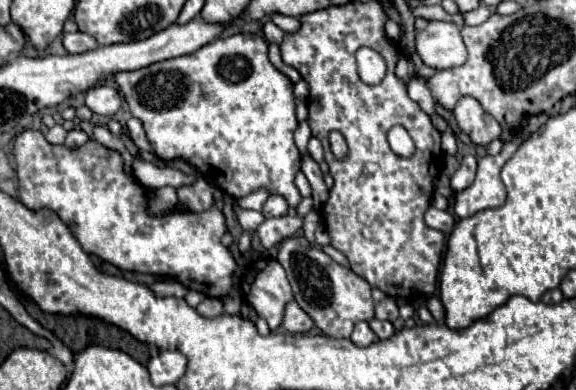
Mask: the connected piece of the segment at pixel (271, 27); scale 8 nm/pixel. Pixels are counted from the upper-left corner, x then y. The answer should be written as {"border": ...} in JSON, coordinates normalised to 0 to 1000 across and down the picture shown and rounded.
{"border":[[[462,56],[462,62],[458,62],[458,92],[462,92],[465,108],[472,108],[472,113],[486,113],[493,82],[490,82],[476,56]]]}

